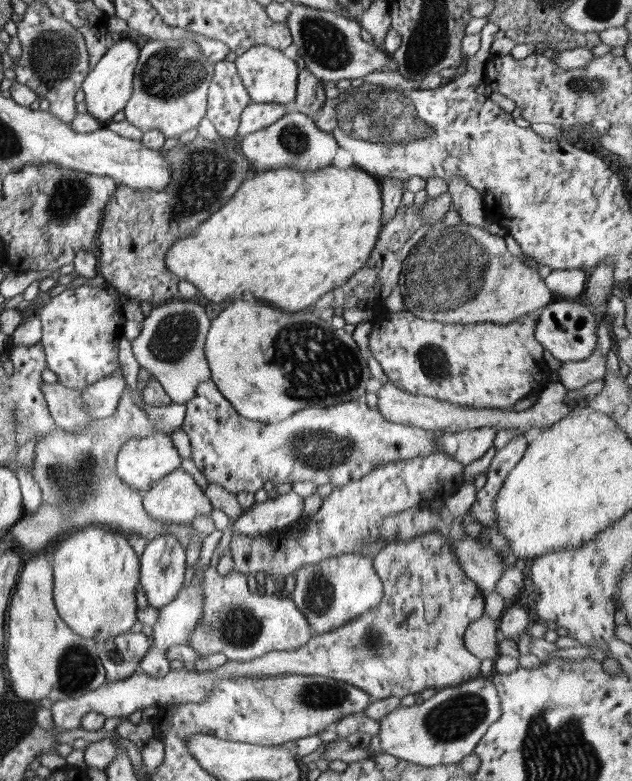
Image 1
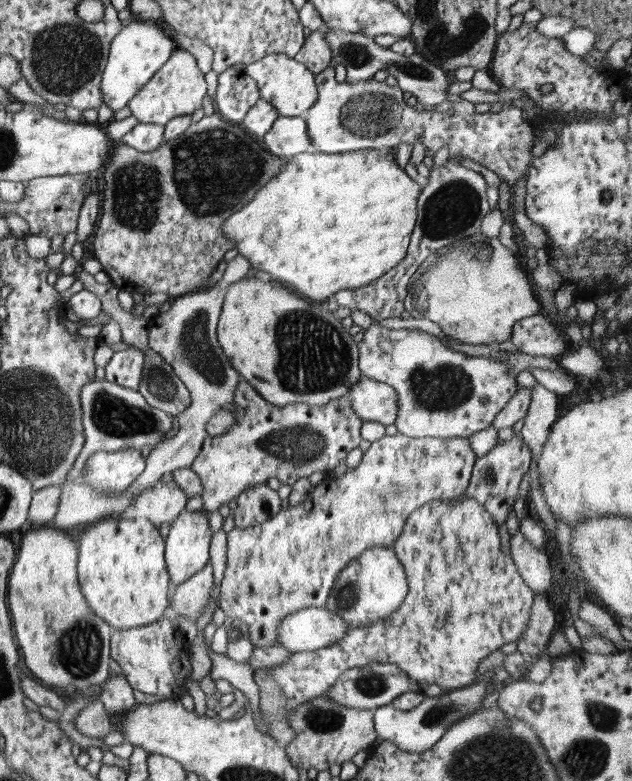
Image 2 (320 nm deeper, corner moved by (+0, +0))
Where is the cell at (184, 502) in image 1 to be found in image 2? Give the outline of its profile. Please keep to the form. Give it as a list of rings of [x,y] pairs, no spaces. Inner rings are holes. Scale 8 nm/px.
[[[171,478],[143,490],[120,514],[127,519],[150,517],[160,526],[173,523],[186,506],[187,494]]]

